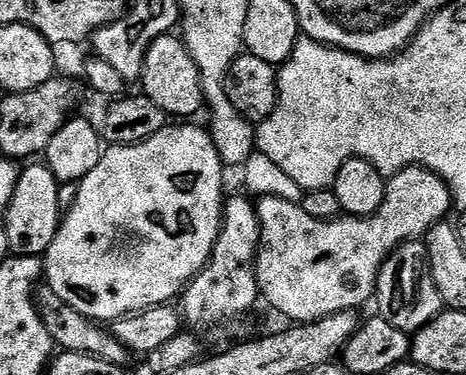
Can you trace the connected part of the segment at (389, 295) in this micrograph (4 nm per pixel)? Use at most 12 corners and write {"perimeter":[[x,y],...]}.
{"perimeter":[[425,242],[401,243],[378,274],[376,303],[396,329],[444,310]]}

